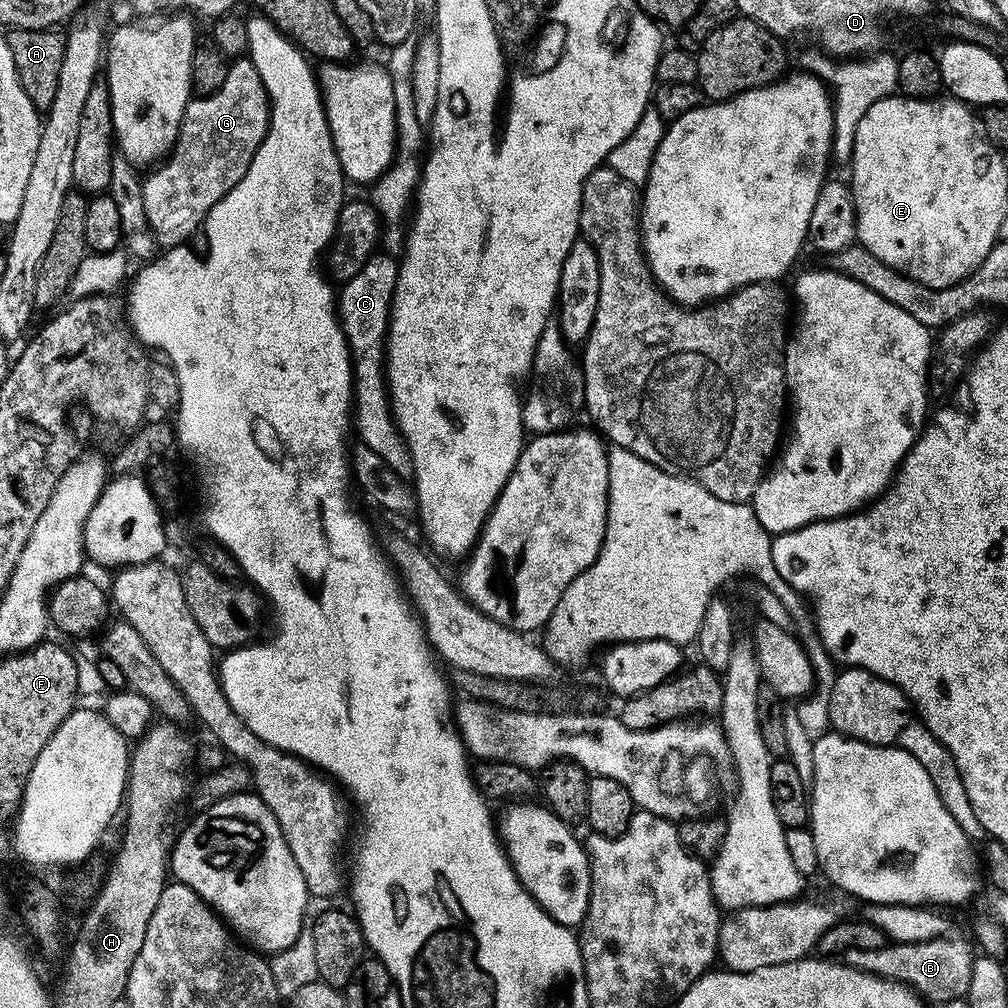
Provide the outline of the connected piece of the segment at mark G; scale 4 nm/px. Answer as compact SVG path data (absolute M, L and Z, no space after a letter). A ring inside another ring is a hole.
M236 58L229 63L226 82L222 82L218 91L208 96L197 95L188 101L176 145L163 163L153 167L149 171L153 172L148 177L145 175L141 183L148 227L155 234L157 245L176 246L172 244L182 243L195 228L197 231L203 225L204 219L208 217L210 210L214 210L216 203L226 194L230 194L230 190L234 190L238 182L242 182L246 170L250 170L250 162L258 146L262 146L266 138L271 117L272 106L268 103L262 78L254 62L247 58Z

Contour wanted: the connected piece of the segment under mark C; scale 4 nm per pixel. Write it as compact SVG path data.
M374 254L367 262L362 266L362 270L358 270L358 274L354 274L354 278L343 281L342 287L338 292L338 315L340 318L340 325L344 331L344 337L348 343L348 349L352 355L352 394L354 397L354 432L358 437L359 443L370 446L370 450L374 450L374 454L378 454L384 460L391 463L392 469L396 471L401 478L407 481L411 481L414 477L414 458L410 456L410 450L408 449L408 443L404 441L404 435L400 433L400 428L396 425L396 419L392 417L392 400L388 396L388 378L386 375L386 345L388 343L388 320L392 316L392 295L396 289L396 283L398 282L398 274L400 273L398 267L397 257L385 256L383 254Z

